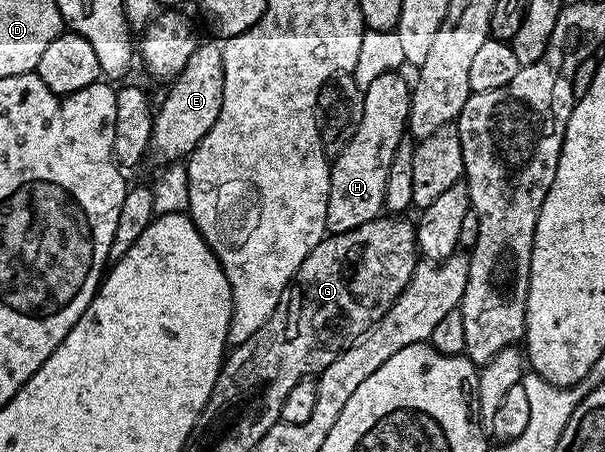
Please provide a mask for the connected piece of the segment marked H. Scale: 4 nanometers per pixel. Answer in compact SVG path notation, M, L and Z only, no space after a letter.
M400 71L388 72L382 74L380 78L375 78L375 82L371 82L371 86L364 89L365 105L363 106L363 122L359 122L359 130L355 130L355 138L351 138L351 142L347 142L347 146L340 152L331 164L331 171L329 173L329 197L327 198L327 229L330 233L346 232L347 230L355 230L359 226L363 226L363 222L377 219L379 213L382 211L384 202L384 187L387 186L388 167L391 166L391 160L395 156L396 146L401 141L401 137L406 135L407 125L409 122L409 98L411 95L410 81L405 81L401 77Z

